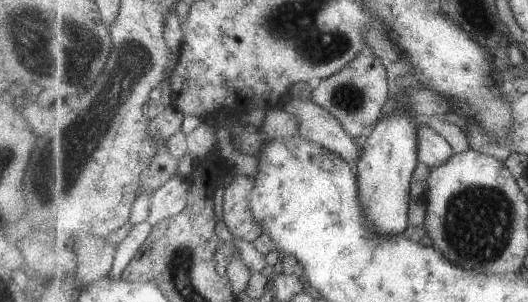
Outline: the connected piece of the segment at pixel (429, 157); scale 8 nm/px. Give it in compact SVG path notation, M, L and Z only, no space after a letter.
M427 119L422 123L420 136L420 162L426 162L431 167L440 166L440 164L448 162L448 160L452 159L452 156L456 154L456 150L452 148L452 144L450 144L442 134L439 134L431 128Z

